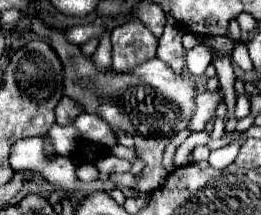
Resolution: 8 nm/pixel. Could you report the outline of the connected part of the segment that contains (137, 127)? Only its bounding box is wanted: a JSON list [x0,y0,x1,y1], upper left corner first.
[31,17,197,193]

